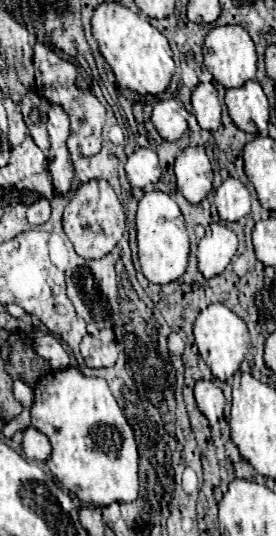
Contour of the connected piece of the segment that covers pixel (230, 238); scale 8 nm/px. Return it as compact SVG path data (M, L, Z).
M212 223L198 243L198 271L210 279L220 275L238 249L238 237L222 223Z

